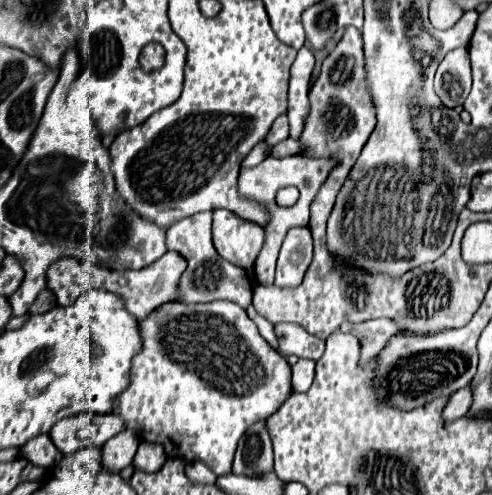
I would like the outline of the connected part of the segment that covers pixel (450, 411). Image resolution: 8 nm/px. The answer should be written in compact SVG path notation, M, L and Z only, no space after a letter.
M461 388L457 390L449 402L443 408L443 420L459 420L467 414L467 408L471 406L471 388Z

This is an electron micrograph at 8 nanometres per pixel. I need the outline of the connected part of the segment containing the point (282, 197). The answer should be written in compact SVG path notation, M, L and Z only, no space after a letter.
M287 186L287 188L281 188L279 194L277 194L277 204L281 206L291 206L295 204L299 198L299 190L295 186Z

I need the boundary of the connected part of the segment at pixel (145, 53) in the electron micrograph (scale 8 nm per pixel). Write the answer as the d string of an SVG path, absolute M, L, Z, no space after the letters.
M147 44L147 46L143 46L139 58L141 58L139 64L145 72L159 70L163 66L163 60L165 60L165 48L161 44Z

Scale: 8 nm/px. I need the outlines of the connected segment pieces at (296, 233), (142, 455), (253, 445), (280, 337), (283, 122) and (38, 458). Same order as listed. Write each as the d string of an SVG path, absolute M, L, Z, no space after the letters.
M305 226L291 228L285 236L285 242L281 246L281 254L277 260L275 286L297 288L305 276L305 270L311 264L311 256L313 256L313 244L311 244L309 228Z
M141 442L139 450L133 458L133 466L143 472L157 472L165 464L167 456L163 452L163 446L151 444L151 442Z
M265 422L253 424L239 440L233 472L241 476L265 476L273 472L273 448Z
M275 324L275 336L277 336L279 350L283 356L295 354L299 358L319 360L325 350L323 340L313 338L297 324Z
M283 114L283 116L279 116L279 118L273 122L273 126L271 126L271 130L269 130L267 138L265 138L265 144L269 144L269 148L271 148L271 146L275 146L277 142L285 140L287 136L289 136L289 122L287 122L287 116Z
M47 434L43 436L35 436L33 440L29 440L23 448L21 448L21 454L35 466L43 466L43 468L49 468L49 466L55 466L63 454L51 444L51 438Z

